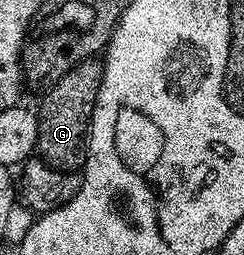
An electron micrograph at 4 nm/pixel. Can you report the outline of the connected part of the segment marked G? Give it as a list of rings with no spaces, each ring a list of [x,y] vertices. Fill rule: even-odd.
[[[93,57],[76,64],[62,81],[43,92],[44,100],[38,111],[38,137],[34,144],[39,158],[53,169],[63,172],[79,172],[88,155],[88,132],[92,129],[92,114],[98,101],[100,86],[104,80],[104,65]]]

